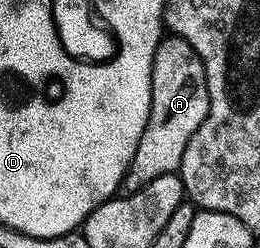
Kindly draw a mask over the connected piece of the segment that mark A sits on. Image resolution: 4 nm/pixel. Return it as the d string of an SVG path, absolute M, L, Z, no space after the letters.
M176 36L162 37L153 61L149 119L143 128L143 136L139 136L135 156L125 170L119 187L120 193L134 194L136 190L142 190L147 184L151 184L155 176L178 173L183 160L183 148L187 148L191 136L195 136L208 111L209 93L203 60L197 55L195 48L187 44L187 40Z

